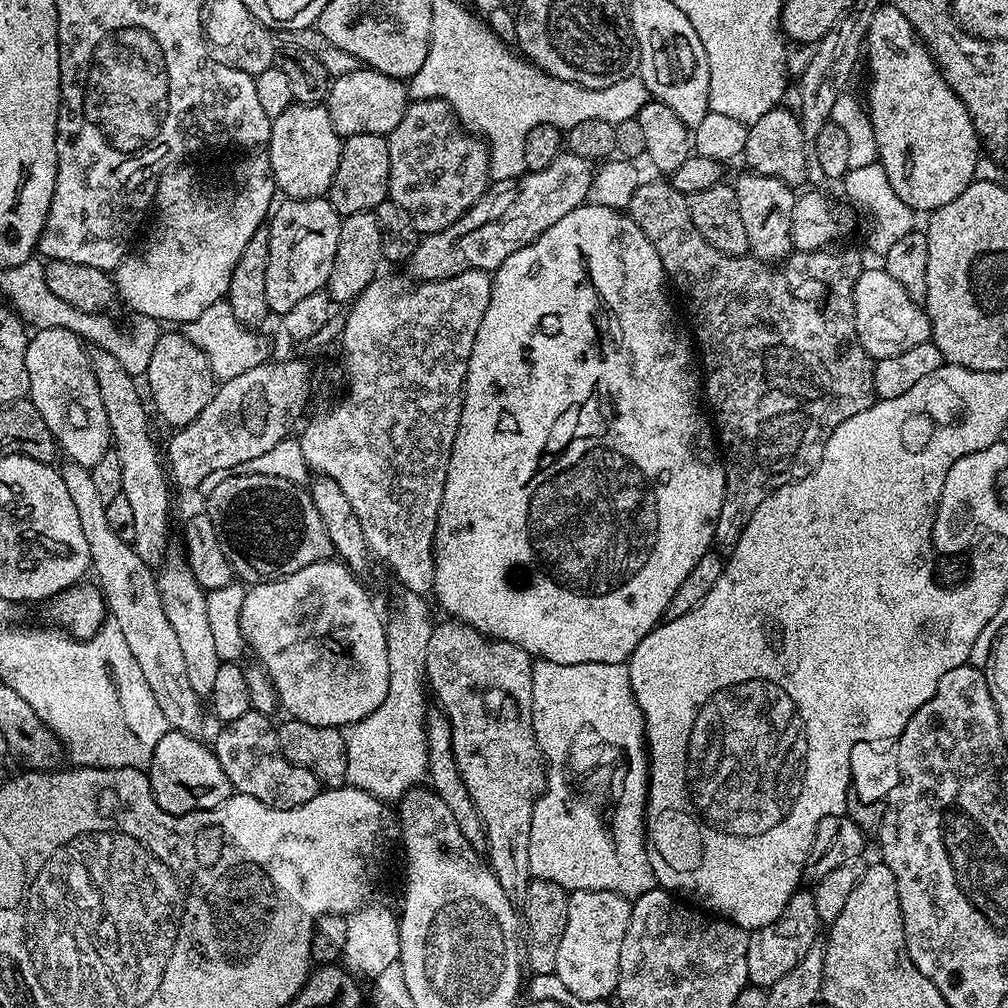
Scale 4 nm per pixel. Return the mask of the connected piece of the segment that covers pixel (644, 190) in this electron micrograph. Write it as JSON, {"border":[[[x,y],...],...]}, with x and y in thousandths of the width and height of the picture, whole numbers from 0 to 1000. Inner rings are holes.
{"border":[[[647,179],[644,183],[643,180],[635,182],[633,188],[629,188],[629,196],[625,196],[621,210],[637,228],[637,232],[641,232],[641,236],[645,236],[649,248],[653,248],[653,256],[657,256],[660,275],[665,279],[666,285],[670,289],[672,286],[679,293],[679,298],[683,301],[683,310],[687,313],[688,322],[686,321],[686,324],[688,326],[688,337],[692,342],[692,353],[696,361],[698,357],[696,389],[704,402],[704,413],[708,418],[708,428],[712,434],[712,444],[716,449],[718,466],[722,470],[720,486],[718,487],[718,501],[714,507],[714,517],[712,517],[708,526],[708,540],[711,545],[718,543],[718,545],[721,545],[732,538],[738,521],[746,513],[746,507],[762,493],[764,484],[761,480],[765,478],[766,471],[769,468],[776,467],[777,464],[784,463],[789,458],[790,451],[801,440],[811,439],[810,441],[813,441],[821,436],[821,433],[836,417],[851,411],[856,405],[866,400],[865,367],[867,357],[866,354],[862,353],[860,347],[853,342],[853,337],[849,333],[847,296],[841,298],[841,286],[837,286],[837,282],[833,282],[833,278],[821,278],[821,282],[829,282],[829,286],[813,286],[813,278],[782,278],[782,274],[775,270],[773,265],[752,258],[745,252],[740,254],[721,254],[716,252],[708,244],[704,244],[704,240],[700,240],[700,236],[696,236],[696,232],[692,232],[692,228],[687,223],[686,216],[683,215],[680,191],[674,190],[672,187],[668,187],[666,182],[663,181],[654,183],[653,180]],[[790,294],[794,298],[798,298],[798,302],[802,302],[802,298],[810,298],[810,302],[817,302],[817,310],[810,310],[810,313],[790,313],[790,310],[786,310],[786,306],[790,306]]]}

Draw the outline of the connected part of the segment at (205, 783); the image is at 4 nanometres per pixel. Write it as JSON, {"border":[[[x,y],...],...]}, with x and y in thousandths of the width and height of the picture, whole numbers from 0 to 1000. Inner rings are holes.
{"border":[[[168,724],[161,732],[157,732],[157,740],[153,740],[153,748],[150,750],[151,755],[145,764],[145,769],[157,800],[162,806],[168,806],[170,810],[179,811],[186,806],[197,806],[200,802],[211,802],[217,798],[224,798],[226,793],[232,789],[228,772],[224,772],[224,764],[220,764],[213,745],[197,737],[200,736],[195,731]]]}

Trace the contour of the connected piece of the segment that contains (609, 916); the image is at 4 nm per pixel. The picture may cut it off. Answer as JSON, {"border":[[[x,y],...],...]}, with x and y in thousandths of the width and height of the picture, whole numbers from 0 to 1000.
{"border":[[[577,883],[564,888],[562,927],[558,927],[558,935],[554,935],[551,966],[569,992],[602,993],[610,985],[617,931],[621,931],[626,906],[624,890],[614,889],[612,885]]]}

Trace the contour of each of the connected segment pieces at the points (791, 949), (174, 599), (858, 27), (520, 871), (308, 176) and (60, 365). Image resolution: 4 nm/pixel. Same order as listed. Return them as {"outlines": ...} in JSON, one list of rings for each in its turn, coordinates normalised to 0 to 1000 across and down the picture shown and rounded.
{"outlines":[[[[792,883],[784,891],[784,895],[778,900],[778,908],[760,919],[749,922],[742,931],[742,945],[740,946],[740,958],[742,959],[743,973],[749,979],[764,981],[772,970],[780,970],[784,962],[800,950],[806,937],[811,936],[810,924],[815,921],[815,914],[810,908],[810,891],[805,884]]],[[[182,555],[169,556],[158,564],[160,567],[157,567],[155,571],[155,580],[160,589],[165,613],[169,615],[169,619],[173,623],[174,632],[178,636],[178,644],[181,645],[182,655],[185,656],[188,681],[198,692],[206,692],[209,691],[212,685],[212,673],[220,658],[216,653],[216,645],[212,641],[212,629],[208,626],[206,593],[186,559]]],[[[839,16],[829,26],[827,32],[821,33],[811,41],[808,54],[805,56],[794,79],[794,107],[792,106],[792,114],[794,123],[797,125],[798,139],[803,143],[809,142],[810,137],[815,126],[824,120],[823,115],[827,102],[835,90],[838,90],[842,84],[841,81],[847,71],[847,67],[851,62],[851,58],[855,56],[857,43],[861,34],[862,24],[853,24],[849,22],[847,16]]],[[[444,613],[441,616],[441,619],[434,618],[430,622],[427,641],[423,641],[423,679],[428,689],[429,687],[433,689],[432,697],[444,711],[448,721],[449,750],[454,766],[480,817],[484,860],[494,871],[494,879],[502,883],[502,891],[506,891],[508,898],[519,899],[529,872],[526,863],[526,823],[530,800],[542,781],[538,748],[536,752],[538,738],[528,719],[527,673],[530,655],[520,643],[501,635],[482,632],[454,615]]],[[[291,102],[270,120],[270,132],[264,144],[270,180],[287,198],[315,198],[325,193],[331,169],[335,169],[335,157],[339,136],[327,121],[327,113],[321,103]]],[[[63,325],[33,328],[26,343],[26,371],[30,375],[28,393],[46,423],[52,428],[59,447],[77,462],[90,466],[94,460],[101,458],[101,454],[109,447],[109,430],[105,403],[99,401],[97,379],[91,372],[90,356],[85,355],[85,349],[83,353],[80,343],[83,344],[81,337]]]]}

